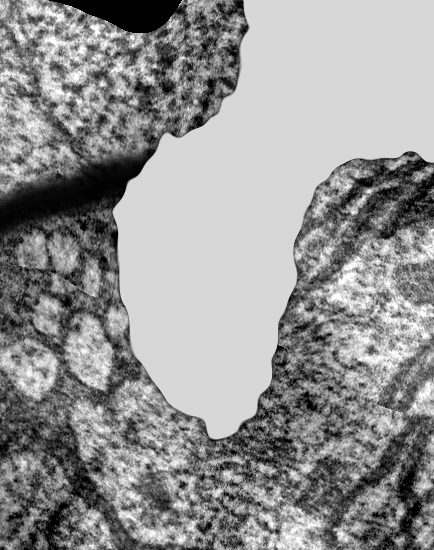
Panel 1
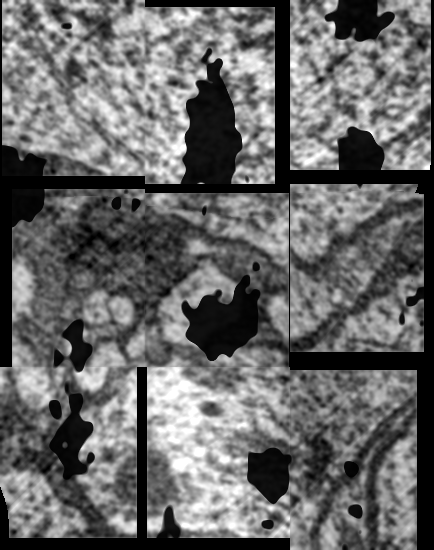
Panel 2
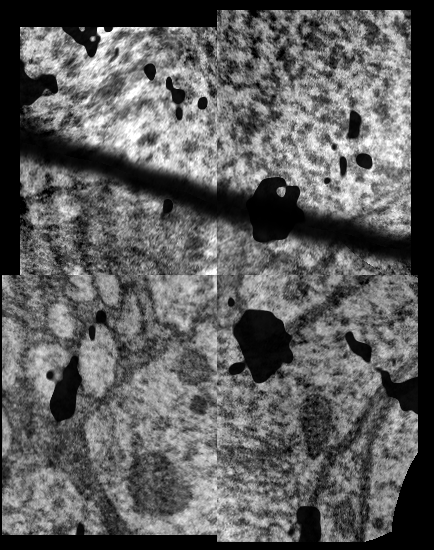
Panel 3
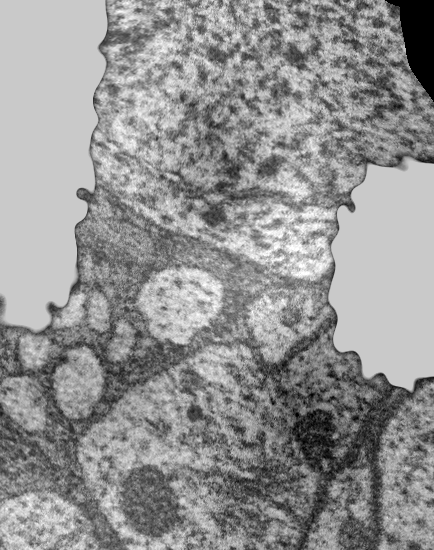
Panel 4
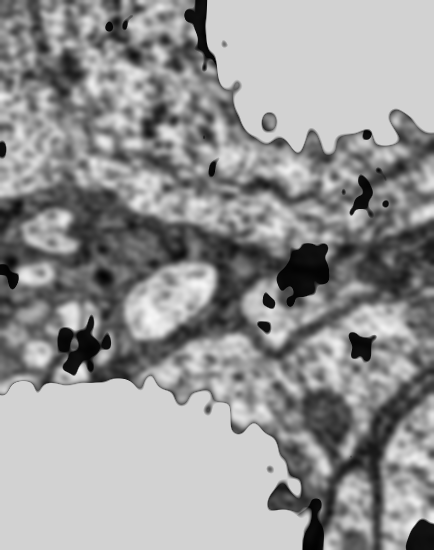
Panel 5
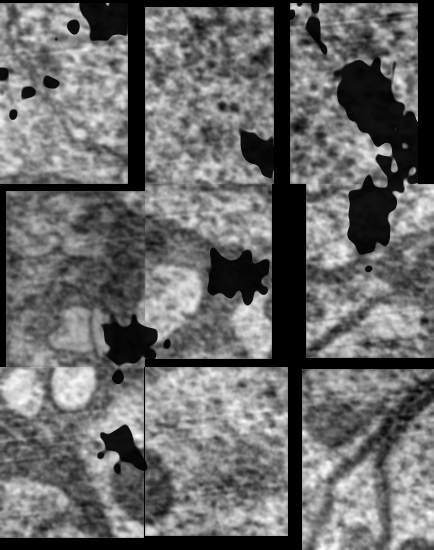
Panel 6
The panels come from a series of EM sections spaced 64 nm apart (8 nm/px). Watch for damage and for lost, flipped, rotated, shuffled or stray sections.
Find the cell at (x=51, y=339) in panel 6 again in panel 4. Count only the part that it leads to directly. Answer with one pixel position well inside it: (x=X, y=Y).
(x=68, y=313)

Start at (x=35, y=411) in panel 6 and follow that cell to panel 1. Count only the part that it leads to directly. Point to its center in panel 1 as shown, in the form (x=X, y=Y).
(x=32, y=367)

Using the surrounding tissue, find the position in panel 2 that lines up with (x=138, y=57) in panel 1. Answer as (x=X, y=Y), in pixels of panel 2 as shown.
(x=129, y=20)

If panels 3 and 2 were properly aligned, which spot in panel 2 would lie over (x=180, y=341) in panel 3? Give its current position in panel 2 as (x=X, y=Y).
(x=189, y=365)

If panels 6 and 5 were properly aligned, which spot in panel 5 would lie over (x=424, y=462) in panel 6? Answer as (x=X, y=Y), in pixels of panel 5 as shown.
(x=411, y=469)

